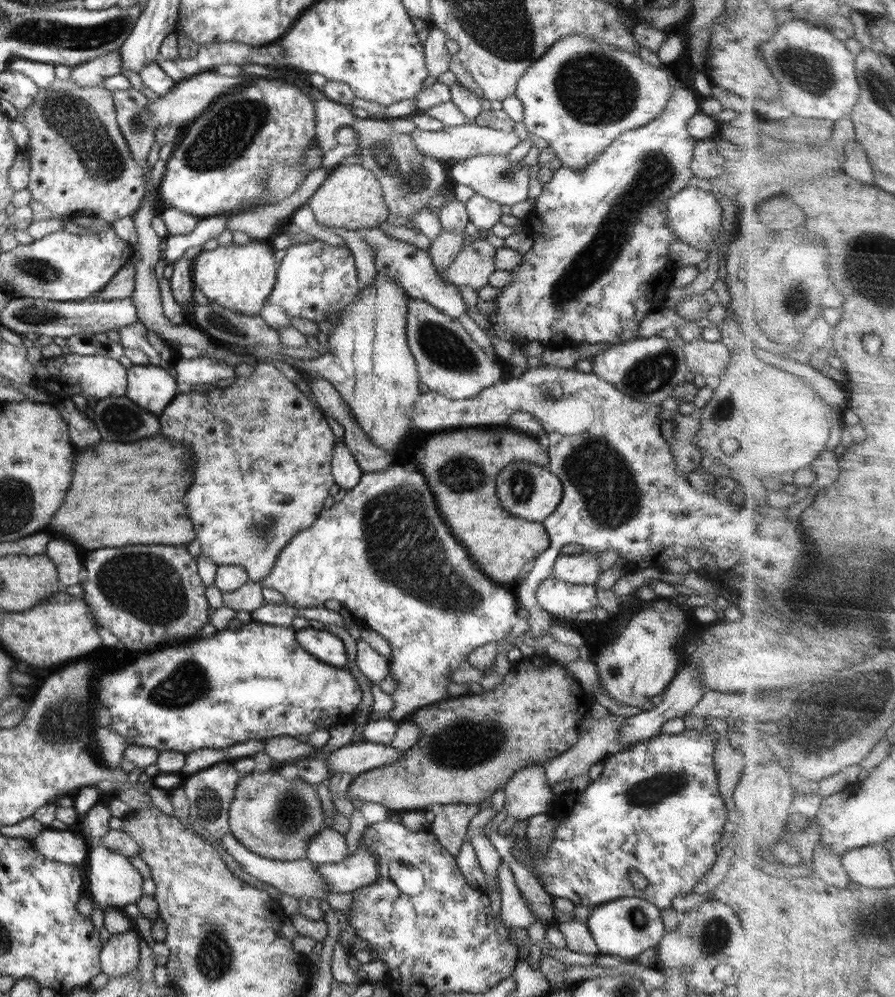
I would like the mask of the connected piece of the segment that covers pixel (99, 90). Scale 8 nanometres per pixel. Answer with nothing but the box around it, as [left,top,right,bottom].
[21,78,146,222]

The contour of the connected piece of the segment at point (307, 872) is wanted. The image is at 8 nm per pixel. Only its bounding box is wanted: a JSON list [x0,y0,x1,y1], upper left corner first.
[221,833,331,900]

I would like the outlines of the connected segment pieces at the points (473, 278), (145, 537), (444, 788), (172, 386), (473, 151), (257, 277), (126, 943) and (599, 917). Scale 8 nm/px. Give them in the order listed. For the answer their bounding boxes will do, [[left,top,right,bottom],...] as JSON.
[[446,239,496,292],[48,434,197,552],[346,655,592,814],[126,365,179,416],[411,124,520,161],[192,239,277,315],[100,931,140,978],[587,897,666,961]]

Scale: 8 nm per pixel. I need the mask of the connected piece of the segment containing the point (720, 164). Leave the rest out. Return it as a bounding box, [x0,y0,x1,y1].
[690,138,729,179]

